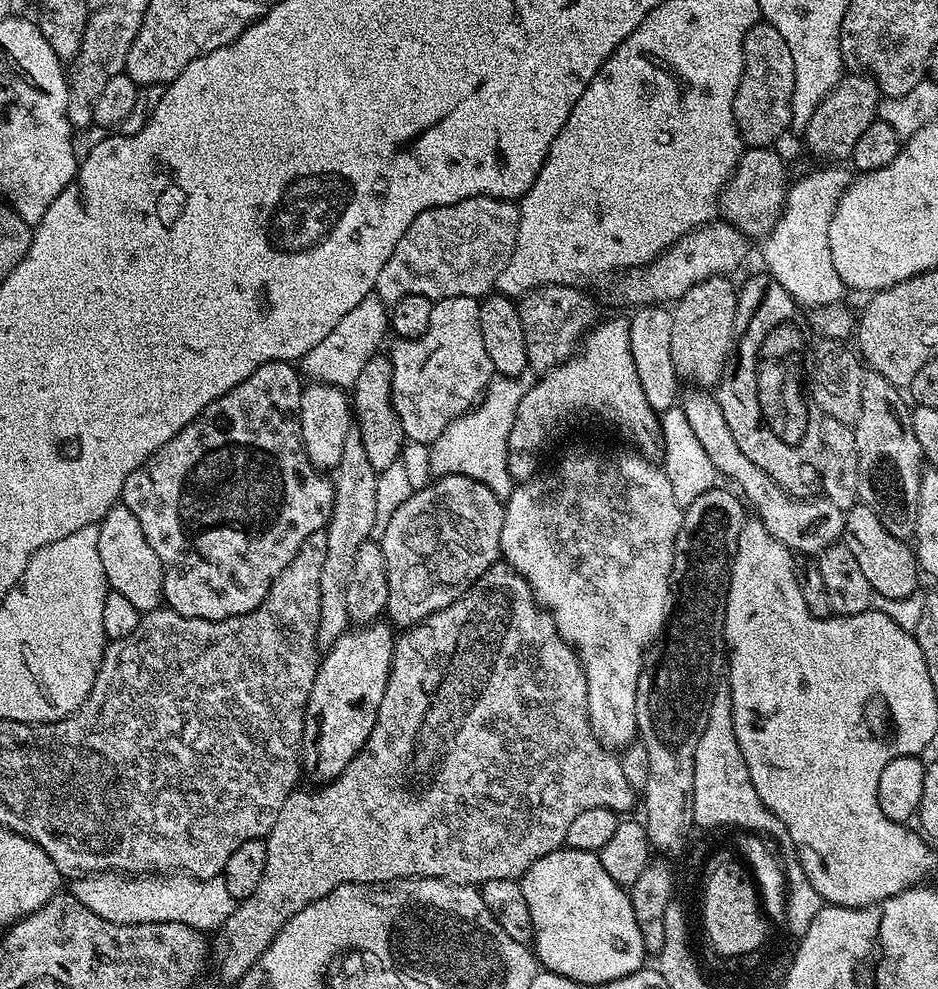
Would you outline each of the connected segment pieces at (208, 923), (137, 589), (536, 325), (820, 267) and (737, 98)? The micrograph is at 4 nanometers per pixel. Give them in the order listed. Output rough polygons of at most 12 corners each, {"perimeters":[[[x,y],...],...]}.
{"perimeters":[[[84,874],[71,895],[115,924],[205,934],[238,901],[223,879]],[[128,508],[100,519],[111,591],[141,614],[161,607],[162,562]],[[571,284],[519,297],[526,358],[543,374],[569,360],[597,319]],[[844,166],[791,181],[762,240],[767,275],[804,306],[846,295],[830,218]],[[767,22],[744,39],[734,94],[740,139],[789,131],[794,58]]]}

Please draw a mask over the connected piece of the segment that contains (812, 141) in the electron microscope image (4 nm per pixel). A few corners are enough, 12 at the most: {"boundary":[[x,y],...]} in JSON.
{"boundary":[[841,75],[804,128],[821,161],[847,161],[877,120],[880,88]]}

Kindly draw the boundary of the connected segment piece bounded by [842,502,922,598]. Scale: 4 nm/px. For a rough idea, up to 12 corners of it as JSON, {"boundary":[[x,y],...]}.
{"boundary":[[870,506],[844,514],[842,543],[882,598],[917,595],[913,545]]}

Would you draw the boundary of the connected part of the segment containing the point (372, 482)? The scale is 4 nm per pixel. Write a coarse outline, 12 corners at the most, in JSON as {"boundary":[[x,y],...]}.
{"boundary":[[360,431],[346,434],[334,506],[316,643],[349,631],[354,558],[372,539],[378,476]]}

